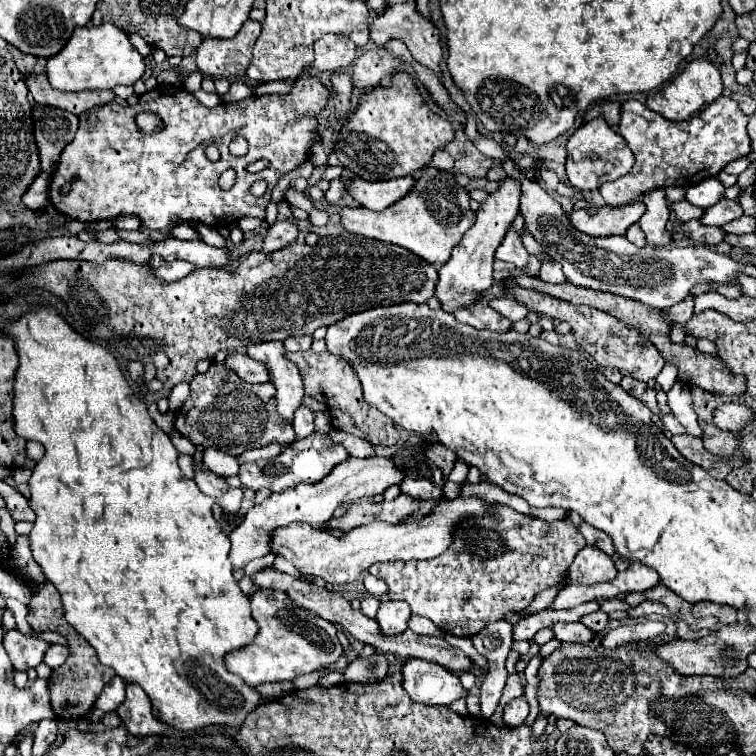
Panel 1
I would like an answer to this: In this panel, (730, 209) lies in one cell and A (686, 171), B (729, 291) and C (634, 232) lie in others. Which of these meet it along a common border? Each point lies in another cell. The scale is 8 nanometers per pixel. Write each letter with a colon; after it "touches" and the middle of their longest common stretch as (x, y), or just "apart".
A: apart
B: apart
C: apart

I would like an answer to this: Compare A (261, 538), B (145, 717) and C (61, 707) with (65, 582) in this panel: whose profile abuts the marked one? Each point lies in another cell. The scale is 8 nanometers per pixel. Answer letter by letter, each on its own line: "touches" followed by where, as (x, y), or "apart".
A: touches (229, 553)
B: touches (142, 691)
C: touches (94, 651)

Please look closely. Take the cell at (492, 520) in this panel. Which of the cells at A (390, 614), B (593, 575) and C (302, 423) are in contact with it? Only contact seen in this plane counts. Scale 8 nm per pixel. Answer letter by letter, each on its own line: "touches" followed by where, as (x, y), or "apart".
A: touches (404, 600)
B: touches (572, 562)
C: apart

